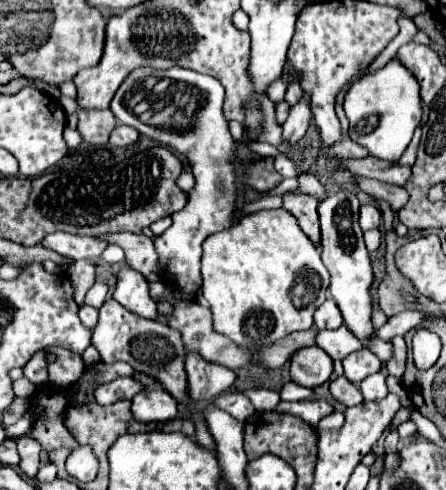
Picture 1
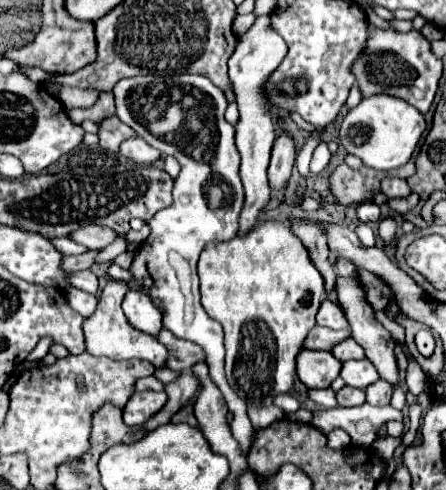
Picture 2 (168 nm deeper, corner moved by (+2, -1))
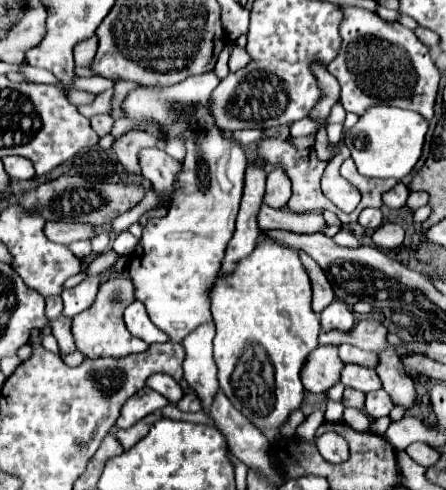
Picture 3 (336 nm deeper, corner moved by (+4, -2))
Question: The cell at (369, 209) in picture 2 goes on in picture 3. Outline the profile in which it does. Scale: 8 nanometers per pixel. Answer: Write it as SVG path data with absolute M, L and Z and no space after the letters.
M364 209L358 217L358 223L364 229L378 229L382 225L382 211L380 209Z

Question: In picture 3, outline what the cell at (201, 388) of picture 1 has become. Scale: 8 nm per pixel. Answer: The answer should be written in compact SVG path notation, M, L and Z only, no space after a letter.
M152 413L152 415L148 415L146 419L140 419L134 427L130 427L130 429L118 429L116 431L116 437L118 437L118 441L122 443L122 447L124 449L130 449L132 445L136 445L146 433L148 433L148 429L156 423L156 421L160 421L162 419L162 413Z

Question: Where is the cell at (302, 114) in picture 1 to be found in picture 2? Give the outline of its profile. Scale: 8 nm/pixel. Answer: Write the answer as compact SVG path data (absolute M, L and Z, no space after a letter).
M288 134L278 136L276 142L274 142L274 148L272 148L272 160L270 160L270 168L268 168L270 188L274 192L288 186L294 160L296 160L296 144L294 144L294 140Z

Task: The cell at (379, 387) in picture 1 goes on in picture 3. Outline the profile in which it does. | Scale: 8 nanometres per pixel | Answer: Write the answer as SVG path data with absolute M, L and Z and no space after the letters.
M384 389L366 393L366 407L364 407L364 411L368 413L368 417L372 417L372 419L384 417L384 415L388 415L392 411L392 407L394 407L394 403L392 403L390 395Z

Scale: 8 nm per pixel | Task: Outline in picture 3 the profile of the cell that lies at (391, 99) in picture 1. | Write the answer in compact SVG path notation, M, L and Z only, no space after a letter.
M376 105L370 107L352 129L344 131L344 145L350 149L360 175L376 179L394 177L402 181L412 171L422 153L426 131L428 121L422 119L422 115L400 107Z

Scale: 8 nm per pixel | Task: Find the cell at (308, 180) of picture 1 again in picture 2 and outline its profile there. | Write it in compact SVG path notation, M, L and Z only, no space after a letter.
M322 142L322 144L314 150L314 156L312 156L312 162L310 162L310 170L312 170L314 174L318 174L320 170L324 170L326 164L330 162L330 156L332 156L332 154L330 154L326 142Z

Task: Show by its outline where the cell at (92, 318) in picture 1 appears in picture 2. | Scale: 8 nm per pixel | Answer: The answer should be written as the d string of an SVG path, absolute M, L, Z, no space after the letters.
M66 288L64 290L64 296L68 298L68 304L80 312L84 318L88 318L94 310L96 310L96 296L94 294L88 294L88 292L82 292L78 288Z

